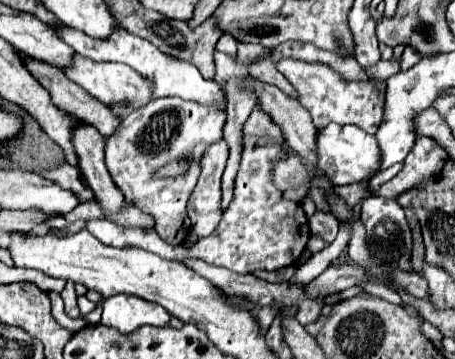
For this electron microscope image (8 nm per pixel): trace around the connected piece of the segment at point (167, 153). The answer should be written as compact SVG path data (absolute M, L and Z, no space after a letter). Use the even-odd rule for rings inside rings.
M177 96L157 98L141 108L141 112L129 112L121 120L117 136L113 136L113 140L107 140L105 144L107 172L115 186L123 192L125 202L153 216L157 234L171 246L181 244L187 236L185 230L189 230L189 220L185 204L201 172L199 158L209 144L221 140L225 120L225 110L219 110L217 106L205 106ZM173 156L193 156L191 170L185 176L177 178L155 178L153 172L161 164L173 160Z

